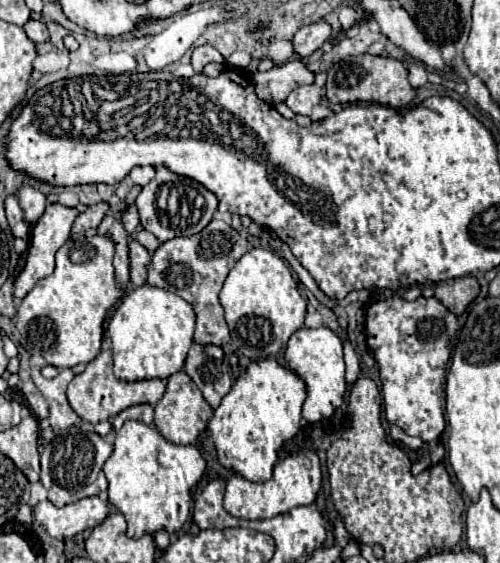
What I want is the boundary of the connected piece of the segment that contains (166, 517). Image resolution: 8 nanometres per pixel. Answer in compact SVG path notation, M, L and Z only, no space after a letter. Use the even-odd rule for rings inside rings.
M130 420L114 438L114 452L104 464L108 478L108 500L128 522L128 536L140 538L160 528L176 534L190 516L192 488L206 470L206 460L192 444L174 444L152 426Z

